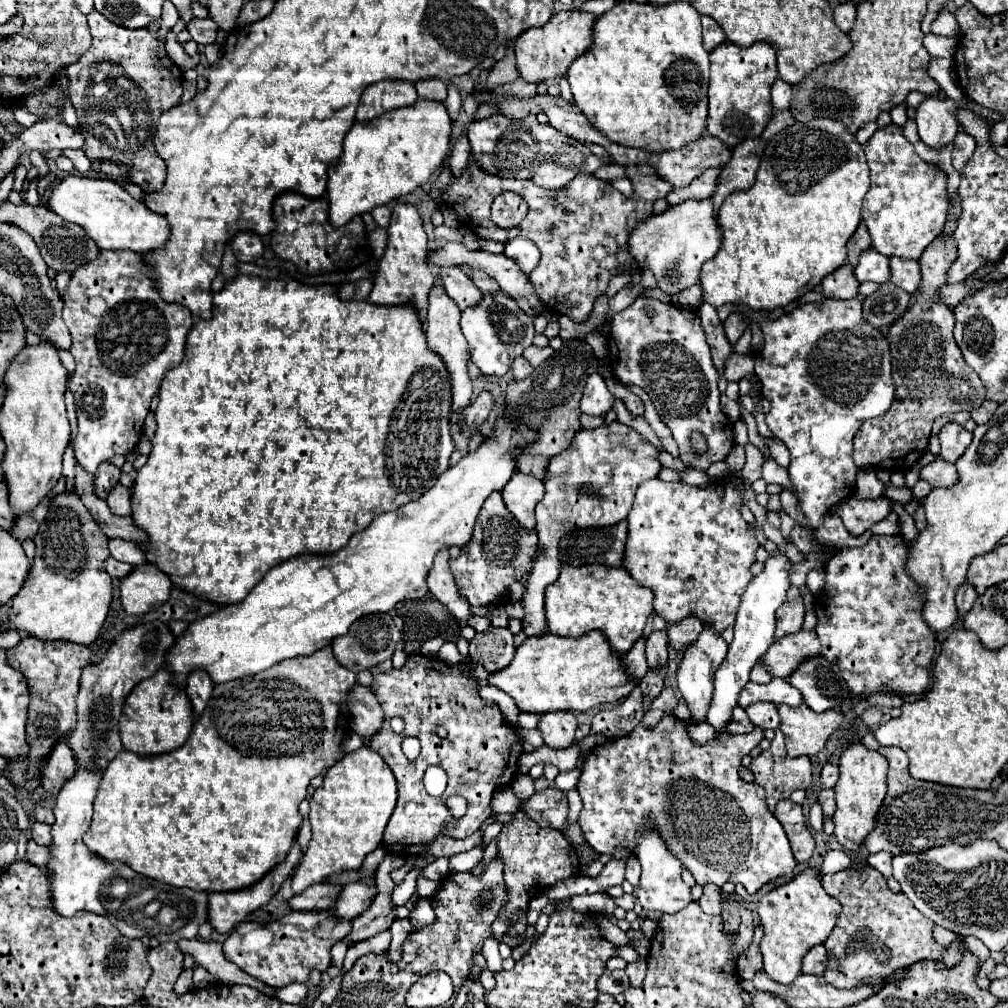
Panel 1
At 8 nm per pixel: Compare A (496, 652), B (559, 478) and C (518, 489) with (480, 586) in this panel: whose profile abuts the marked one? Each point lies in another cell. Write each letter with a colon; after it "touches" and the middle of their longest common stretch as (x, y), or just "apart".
A: apart
B: touches (534, 551)
C: touches (513, 516)

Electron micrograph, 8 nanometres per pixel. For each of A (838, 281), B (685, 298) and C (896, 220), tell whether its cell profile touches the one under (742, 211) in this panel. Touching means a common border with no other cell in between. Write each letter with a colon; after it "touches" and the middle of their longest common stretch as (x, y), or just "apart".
A: touches (830, 273)
B: touches (701, 289)
C: touches (869, 179)

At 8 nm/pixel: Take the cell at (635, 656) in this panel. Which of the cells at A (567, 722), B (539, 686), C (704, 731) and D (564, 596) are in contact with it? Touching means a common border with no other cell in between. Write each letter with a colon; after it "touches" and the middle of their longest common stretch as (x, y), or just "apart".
A: apart
B: touches (627, 671)
C: apart
D: touches (632, 645)

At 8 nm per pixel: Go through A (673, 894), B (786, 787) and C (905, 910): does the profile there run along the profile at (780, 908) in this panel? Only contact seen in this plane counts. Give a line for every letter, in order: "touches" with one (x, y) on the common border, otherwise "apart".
A: apart
B: apart
C: touches (837, 901)

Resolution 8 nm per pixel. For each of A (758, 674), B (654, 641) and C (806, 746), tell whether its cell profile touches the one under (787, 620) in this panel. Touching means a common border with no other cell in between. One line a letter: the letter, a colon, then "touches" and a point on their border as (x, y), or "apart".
A: apart
B: apart
C: apart

